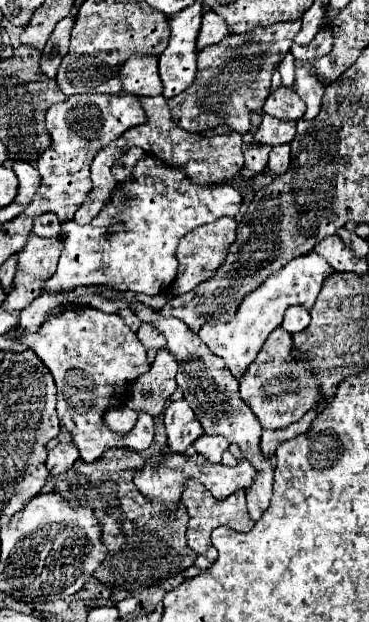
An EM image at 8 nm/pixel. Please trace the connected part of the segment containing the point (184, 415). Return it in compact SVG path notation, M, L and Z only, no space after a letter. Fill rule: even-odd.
M185 401L169 403L169 407L165 409L165 429L169 437L169 449L181 453L185 453L185 449L203 435L201 423Z

